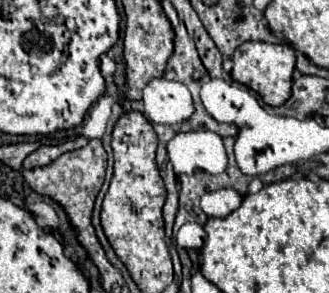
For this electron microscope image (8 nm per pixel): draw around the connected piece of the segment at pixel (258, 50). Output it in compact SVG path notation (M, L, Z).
M248 41L234 51L232 61L234 61L234 67L230 75L234 81L256 91L266 105L278 107L286 103L286 99L290 97L290 89L292 89L292 71L296 67L296 55L290 45L286 43L270 45L262 41Z

